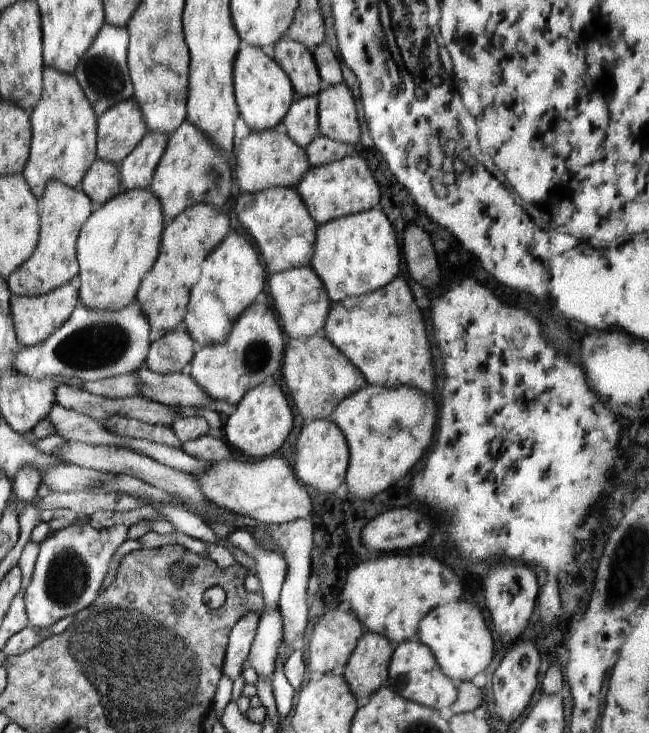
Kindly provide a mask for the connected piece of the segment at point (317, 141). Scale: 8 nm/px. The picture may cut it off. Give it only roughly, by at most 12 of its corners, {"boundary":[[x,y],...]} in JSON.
{"boundary":[[317,134],[305,148],[312,167],[354,154],[354,146]]}

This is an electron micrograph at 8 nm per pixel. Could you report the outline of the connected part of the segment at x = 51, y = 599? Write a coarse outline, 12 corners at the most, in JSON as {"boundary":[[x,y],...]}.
{"boundary":[[82,523],[41,542],[23,592],[47,629],[90,606],[128,525]]}

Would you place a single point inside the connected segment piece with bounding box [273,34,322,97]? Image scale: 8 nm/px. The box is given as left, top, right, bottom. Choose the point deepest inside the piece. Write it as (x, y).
(297, 61)

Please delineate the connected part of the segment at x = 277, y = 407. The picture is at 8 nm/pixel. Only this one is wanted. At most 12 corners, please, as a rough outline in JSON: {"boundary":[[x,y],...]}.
{"boundary":[[262,383],[224,419],[222,437],[271,457],[294,420],[283,388]]}

